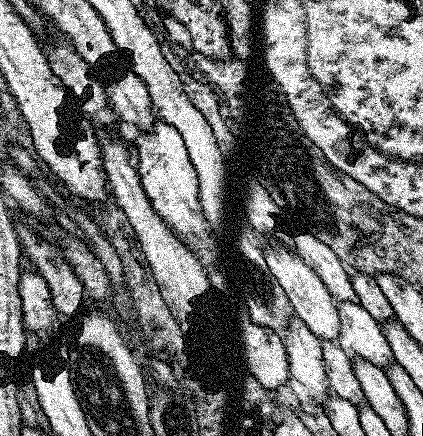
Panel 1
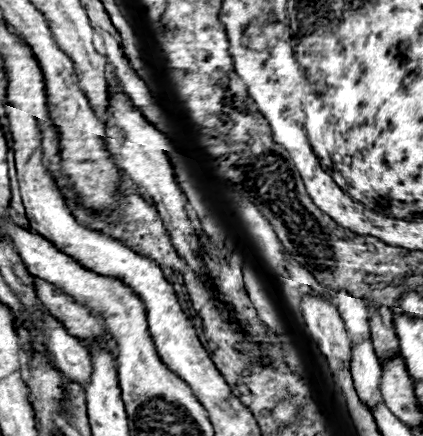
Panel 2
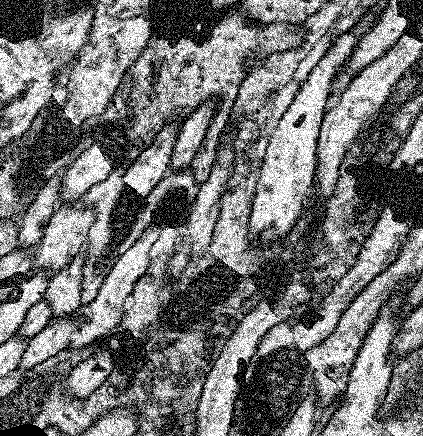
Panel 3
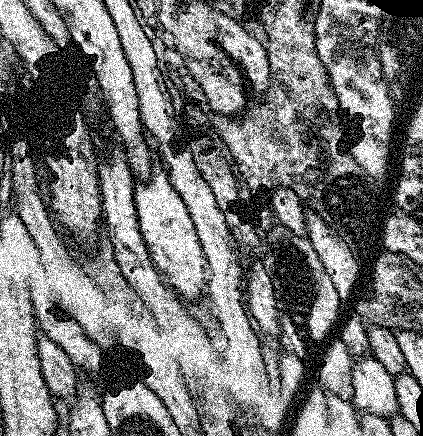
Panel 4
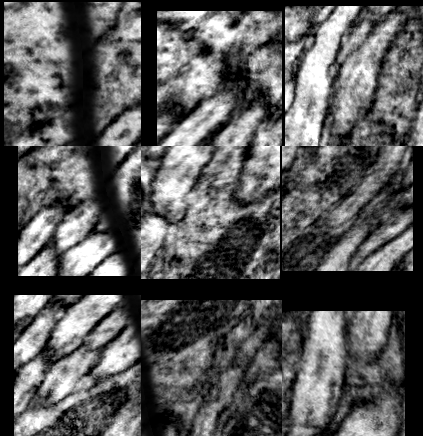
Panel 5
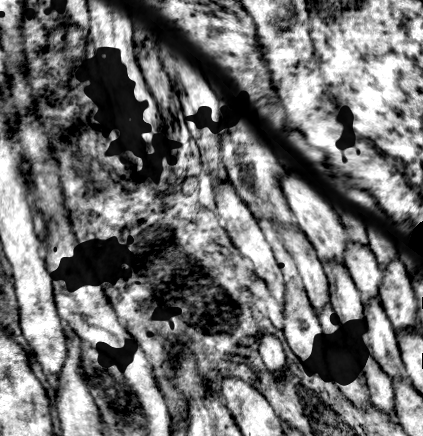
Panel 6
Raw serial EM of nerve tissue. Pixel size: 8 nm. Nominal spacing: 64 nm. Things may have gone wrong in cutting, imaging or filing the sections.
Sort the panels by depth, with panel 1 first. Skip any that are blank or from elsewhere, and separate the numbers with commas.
1, 4, 2, 3, 5, 6

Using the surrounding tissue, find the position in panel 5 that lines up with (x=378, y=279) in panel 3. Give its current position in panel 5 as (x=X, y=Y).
(x=324, y=241)

